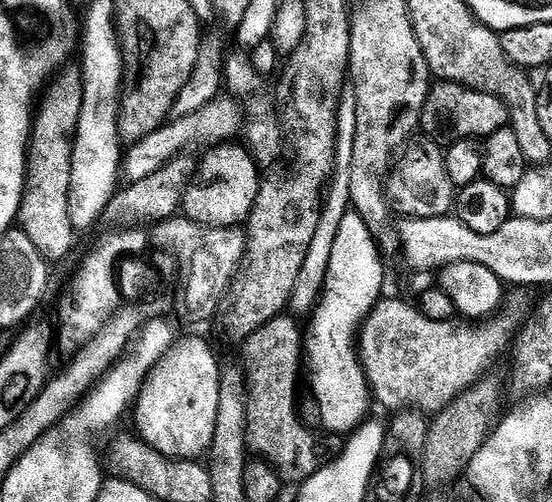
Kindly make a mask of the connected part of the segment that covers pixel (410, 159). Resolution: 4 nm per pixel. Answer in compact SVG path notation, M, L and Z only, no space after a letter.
M416 135L399 150L397 161L392 169L392 181L388 195L392 207L409 220L445 217L451 214L455 206L456 188L447 177L442 151L428 135Z

